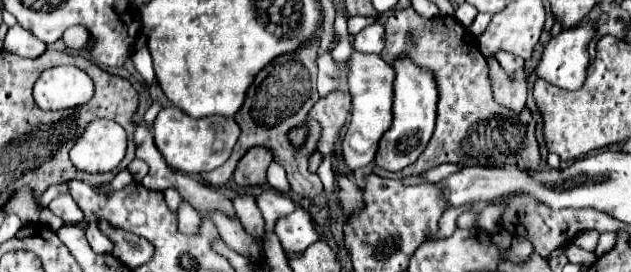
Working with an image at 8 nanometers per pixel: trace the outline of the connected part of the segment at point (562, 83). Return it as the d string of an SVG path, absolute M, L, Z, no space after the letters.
M591 23L561 31L547 43L543 57L535 67L537 77L559 85L561 89L579 89L587 77L587 45L593 35L595 25Z

